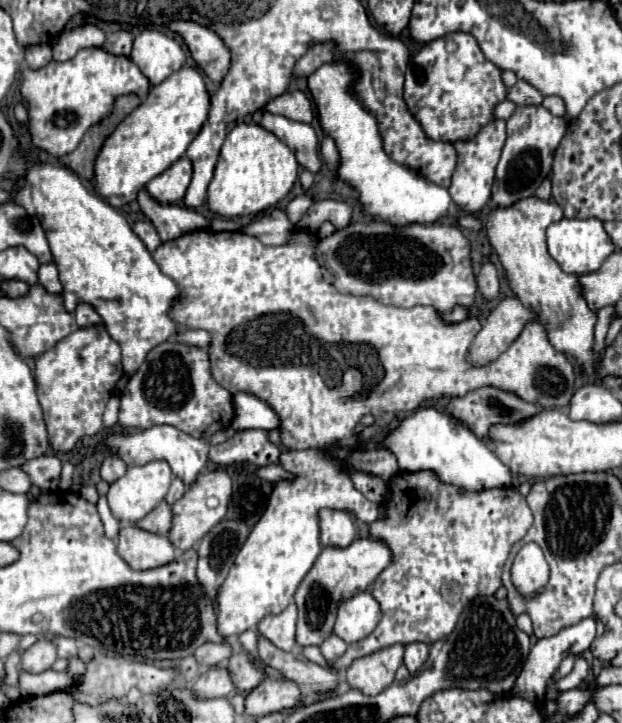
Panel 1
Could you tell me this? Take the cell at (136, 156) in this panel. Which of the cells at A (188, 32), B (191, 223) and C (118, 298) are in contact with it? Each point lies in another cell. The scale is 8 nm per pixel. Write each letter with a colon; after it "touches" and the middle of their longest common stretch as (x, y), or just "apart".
A: touches (201, 70)
B: touches (138, 191)
C: touches (106, 201)

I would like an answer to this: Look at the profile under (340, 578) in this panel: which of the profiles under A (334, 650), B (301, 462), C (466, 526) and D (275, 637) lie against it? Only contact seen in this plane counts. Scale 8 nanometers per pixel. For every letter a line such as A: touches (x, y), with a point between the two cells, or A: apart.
A: touches (325, 639)
B: touches (306, 573)
C: touches (391, 551)
D: touches (296, 622)

